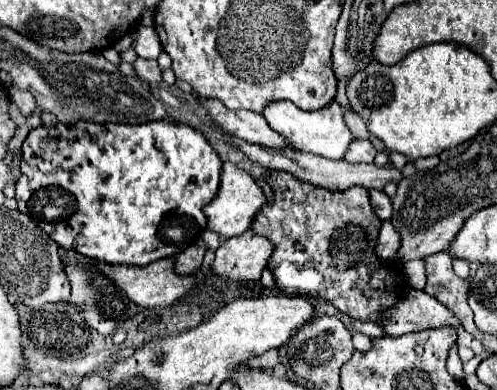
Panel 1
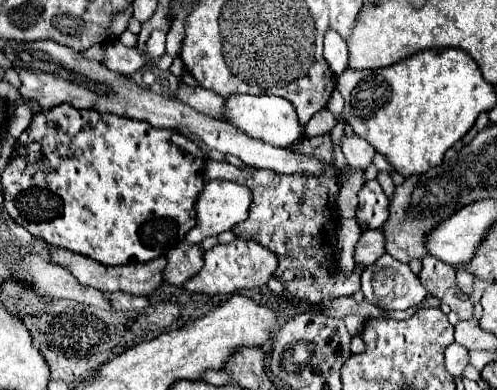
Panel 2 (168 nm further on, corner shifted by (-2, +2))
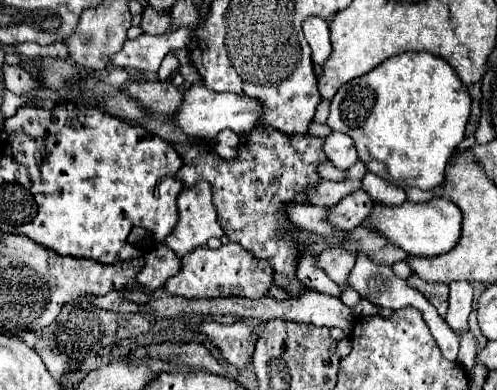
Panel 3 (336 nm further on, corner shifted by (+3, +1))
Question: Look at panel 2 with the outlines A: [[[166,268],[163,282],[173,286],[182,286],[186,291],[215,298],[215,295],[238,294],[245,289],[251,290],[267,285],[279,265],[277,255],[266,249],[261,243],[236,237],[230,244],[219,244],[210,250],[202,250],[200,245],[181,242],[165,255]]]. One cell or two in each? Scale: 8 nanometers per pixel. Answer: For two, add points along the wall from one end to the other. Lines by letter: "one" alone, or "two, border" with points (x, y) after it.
A: two, border (204, 251), (202, 253), (203, 264), (199, 271), (181, 285)

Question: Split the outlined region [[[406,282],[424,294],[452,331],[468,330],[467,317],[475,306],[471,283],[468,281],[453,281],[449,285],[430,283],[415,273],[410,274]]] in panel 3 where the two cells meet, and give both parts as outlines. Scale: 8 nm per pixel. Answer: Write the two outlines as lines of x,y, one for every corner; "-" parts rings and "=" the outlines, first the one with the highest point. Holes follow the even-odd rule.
415,273
410,274
409,278
406,278
406,282
412,288
420,290
421,294
424,294
425,298
435,306
439,316
445,319
449,309
448,298
450,288
448,284
426,282
425,279
421,279
=
453,281
449,288
449,309
444,320
452,331
468,330
467,317
475,306
472,285
468,281

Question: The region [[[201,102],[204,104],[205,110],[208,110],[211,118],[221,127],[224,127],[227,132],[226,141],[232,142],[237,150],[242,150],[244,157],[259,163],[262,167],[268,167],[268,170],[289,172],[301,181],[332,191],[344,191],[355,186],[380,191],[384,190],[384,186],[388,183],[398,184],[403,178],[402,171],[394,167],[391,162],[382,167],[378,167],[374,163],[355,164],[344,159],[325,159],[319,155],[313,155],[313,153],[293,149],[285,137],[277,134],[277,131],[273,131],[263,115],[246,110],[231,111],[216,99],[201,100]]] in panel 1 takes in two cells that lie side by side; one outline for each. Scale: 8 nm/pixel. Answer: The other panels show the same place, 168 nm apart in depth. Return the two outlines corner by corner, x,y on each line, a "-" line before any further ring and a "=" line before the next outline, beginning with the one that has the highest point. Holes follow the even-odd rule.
216,99
201,100
201,102
211,118
224,127
227,134
269,149
291,148
290,142
277,134
277,131
273,131
263,115
246,110
231,111
=
227,134
226,141
232,142
233,146
237,150
242,150
244,157
248,157
252,162
259,163
262,167
268,167
268,170
289,172
301,181
306,181
316,185
316,187
323,187
332,191
344,191
350,189
350,187
364,187
368,190
384,190
384,186
388,183
398,184
402,180
402,171
394,167
391,162
386,163
382,167
371,164
355,164
349,163
349,161
325,159
319,157
319,155
313,155
313,153
305,153
304,151
296,150
293,148
269,149
268,147
261,147
247,141
243,141
236,136

